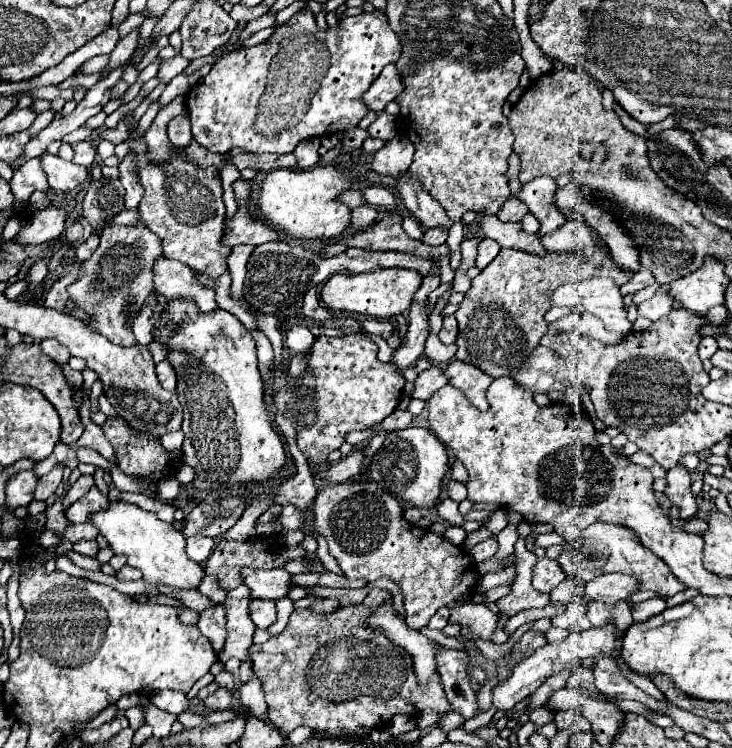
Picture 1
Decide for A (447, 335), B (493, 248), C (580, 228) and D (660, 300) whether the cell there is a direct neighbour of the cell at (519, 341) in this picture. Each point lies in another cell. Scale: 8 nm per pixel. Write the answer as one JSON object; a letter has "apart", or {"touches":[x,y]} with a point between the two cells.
{"A":{"touches":[457,328]},"B":{"touches":[491,259]},"C":{"touches":[576,252]},"D":"apart"}

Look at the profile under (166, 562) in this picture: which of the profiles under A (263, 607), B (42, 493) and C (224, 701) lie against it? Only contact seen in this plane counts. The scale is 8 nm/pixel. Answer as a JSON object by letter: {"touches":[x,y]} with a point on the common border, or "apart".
{"A":"apart","B":"apart","C":"apart"}

